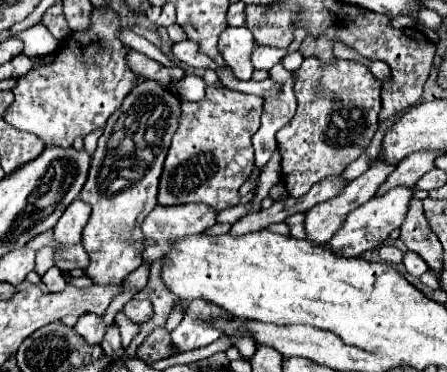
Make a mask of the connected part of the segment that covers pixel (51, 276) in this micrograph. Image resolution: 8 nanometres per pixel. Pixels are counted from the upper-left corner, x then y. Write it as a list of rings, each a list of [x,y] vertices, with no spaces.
[[[55,266],[49,268],[41,280],[43,280],[43,284],[49,288],[49,292],[61,292],[61,290],[65,290],[65,286],[67,286],[61,270],[57,270]]]

